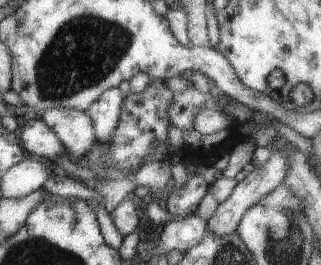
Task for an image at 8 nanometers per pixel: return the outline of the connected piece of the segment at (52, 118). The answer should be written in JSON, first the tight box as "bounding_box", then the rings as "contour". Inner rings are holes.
{"bounding_box":[40,108,96,162],"contour":[[[53,108],[40,117],[58,135],[72,162],[85,159],[96,143],[92,119],[87,111]]]}

